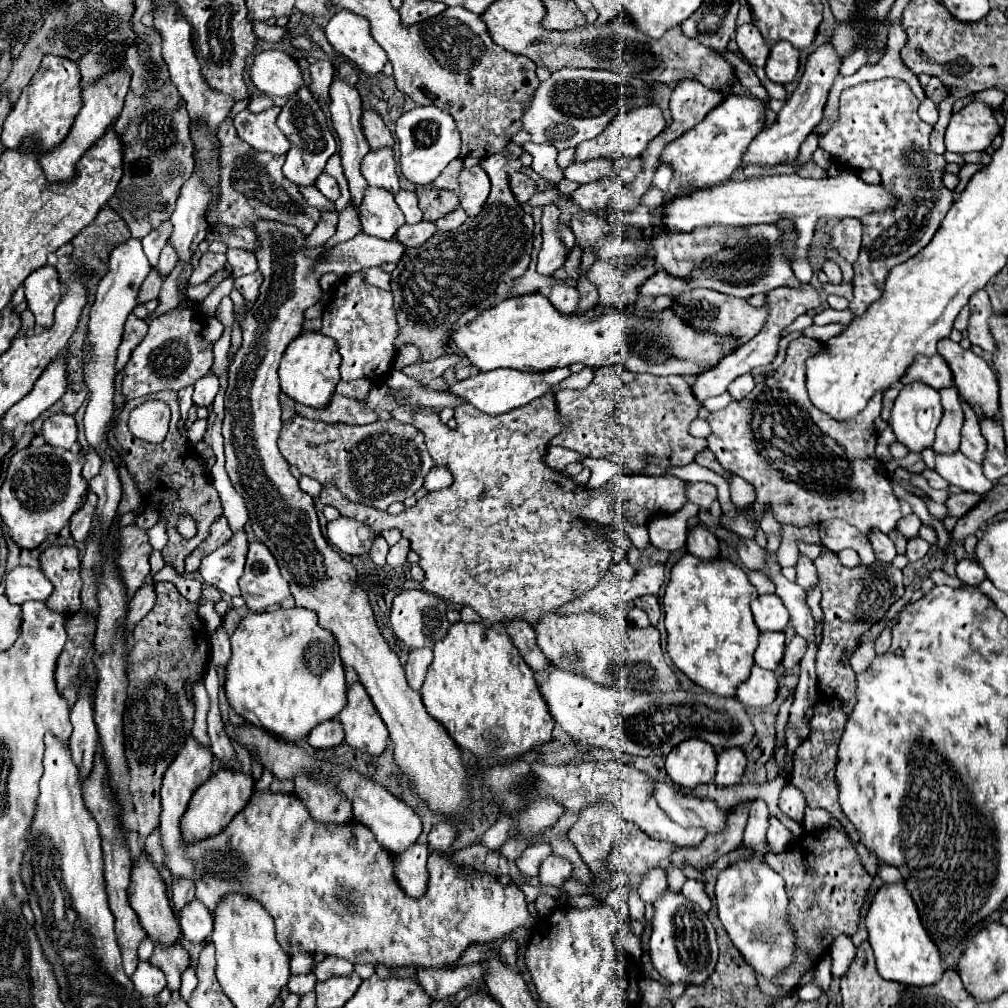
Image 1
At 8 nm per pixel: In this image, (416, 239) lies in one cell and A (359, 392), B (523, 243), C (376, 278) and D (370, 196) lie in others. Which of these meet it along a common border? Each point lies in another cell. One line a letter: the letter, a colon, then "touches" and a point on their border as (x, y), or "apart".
A: apart
B: touches (422, 243)
C: apart
D: touches (397, 229)

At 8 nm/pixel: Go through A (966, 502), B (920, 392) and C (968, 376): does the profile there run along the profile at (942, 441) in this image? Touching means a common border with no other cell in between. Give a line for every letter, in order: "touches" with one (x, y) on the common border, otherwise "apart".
A: apart
B: touches (940, 418)
C: touches (957, 392)

